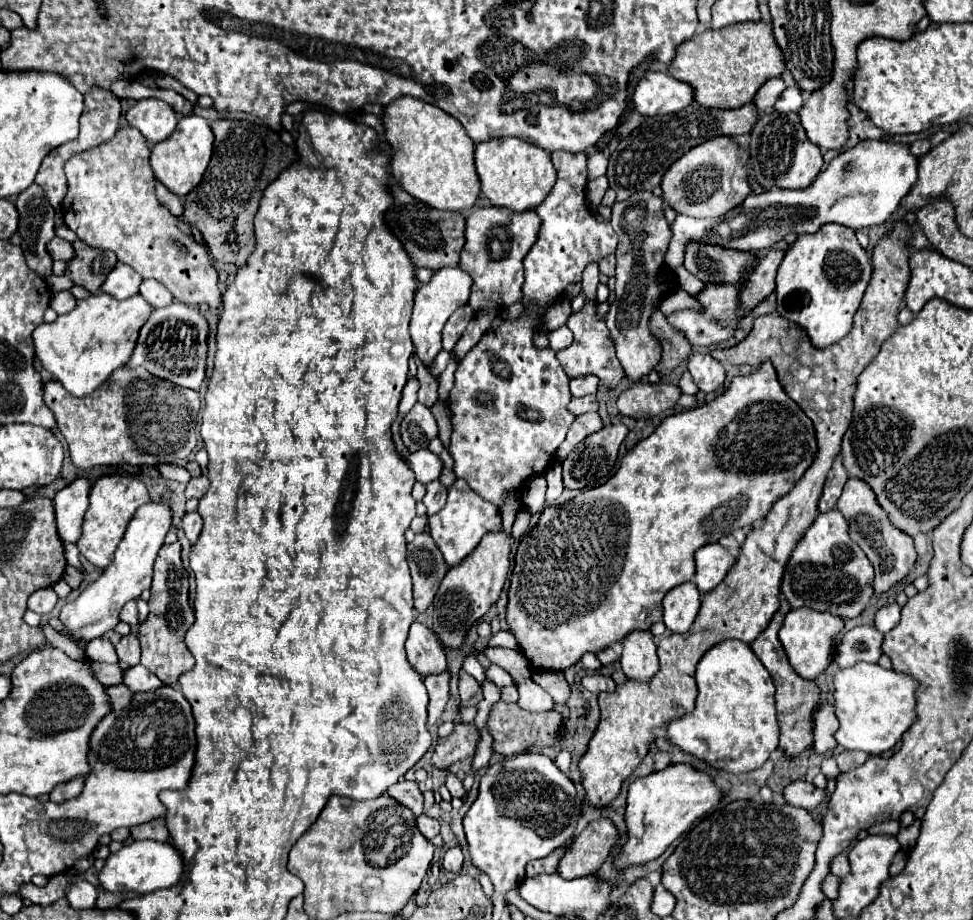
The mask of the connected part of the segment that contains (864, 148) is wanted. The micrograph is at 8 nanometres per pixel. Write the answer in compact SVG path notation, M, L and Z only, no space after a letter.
M863 141L855 145L853 149L839 153L829 163L825 173L819 173L819 177L805 189L775 189L763 195L749 195L739 207L731 209L727 215L717 217L717 219L691 219L691 217L677 215L675 221L671 223L673 237L669 243L669 251L665 255L665 263L671 269L681 267L683 257L685 257L685 247L689 243L709 243L709 245L719 245L719 247L737 249L737 251L757 251L757 249L773 247L789 231L815 233L825 223L839 223L851 229L865 229L871 225L887 223L891 215L899 209L901 199L907 195L907 191L915 183L915 177L917 177L917 159L911 153L907 153L907 145L885 143L885 141Z

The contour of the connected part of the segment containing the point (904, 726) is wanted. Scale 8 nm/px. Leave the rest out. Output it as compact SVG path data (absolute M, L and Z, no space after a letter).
M857 663L835 673L835 713L841 723L835 739L845 749L883 755L893 749L915 723L915 691L919 683L907 673L881 665Z

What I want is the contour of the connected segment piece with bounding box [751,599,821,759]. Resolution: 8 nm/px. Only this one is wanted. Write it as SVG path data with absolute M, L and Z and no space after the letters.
M781 599L781 607L779 611L773 615L771 623L767 625L767 629L763 631L763 635L759 635L759 639L755 639L755 643L751 643L751 649L753 653L759 657L759 661L765 665L765 669L771 673L773 677L773 683L777 687L777 693L775 693L775 701L777 701L777 719L779 719L779 727L781 727L781 741L779 741L779 747L781 751L787 755L787 757L799 757L805 749L811 749L815 739L813 739L813 733L815 733L815 719L813 719L813 713L819 705L819 687L815 681L807 681L803 679L801 675L795 673L795 669L791 667L787 655L785 655L785 649L777 637L779 633L779 627L785 619L785 615L791 611L789 603L785 599Z

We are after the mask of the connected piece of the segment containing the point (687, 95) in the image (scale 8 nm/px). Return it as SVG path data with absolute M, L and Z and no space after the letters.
M647 71L635 87L633 107L645 117L671 115L695 103L695 91L689 83L671 79L669 73Z

